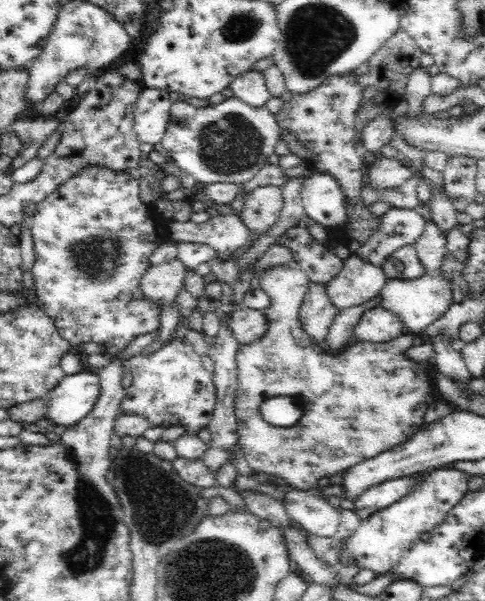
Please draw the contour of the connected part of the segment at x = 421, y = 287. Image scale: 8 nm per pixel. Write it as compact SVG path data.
M427 273L420 279L389 279L379 293L378 307L397 316L405 333L421 332L432 321L443 317L452 305L453 291L448 284L436 273Z

